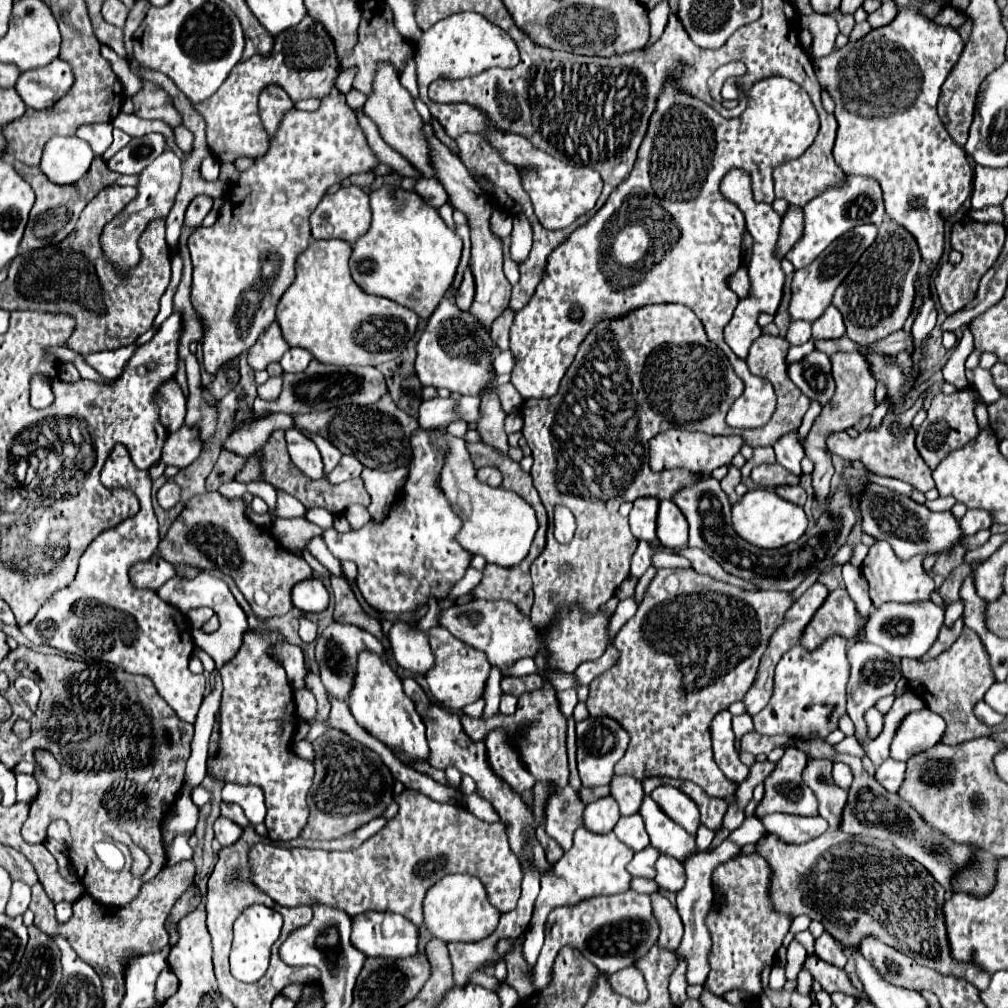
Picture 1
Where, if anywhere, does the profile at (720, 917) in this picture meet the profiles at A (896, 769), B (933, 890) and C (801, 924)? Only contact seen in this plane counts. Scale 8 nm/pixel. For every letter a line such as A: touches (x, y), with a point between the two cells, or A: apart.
A: apart
B: touches (767, 887)
C: touches (789, 926)

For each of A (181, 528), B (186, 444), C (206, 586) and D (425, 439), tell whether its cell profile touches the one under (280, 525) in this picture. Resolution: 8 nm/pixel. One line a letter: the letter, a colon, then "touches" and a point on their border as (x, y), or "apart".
A: touches (279, 542)
B: apart
C: apart
D: touches (314, 524)

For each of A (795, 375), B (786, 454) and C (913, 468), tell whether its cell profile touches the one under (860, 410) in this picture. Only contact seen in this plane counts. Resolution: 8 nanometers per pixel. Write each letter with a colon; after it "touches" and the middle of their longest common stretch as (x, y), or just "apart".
A: touches (833, 381)
B: touches (802, 449)
C: touches (829, 437)

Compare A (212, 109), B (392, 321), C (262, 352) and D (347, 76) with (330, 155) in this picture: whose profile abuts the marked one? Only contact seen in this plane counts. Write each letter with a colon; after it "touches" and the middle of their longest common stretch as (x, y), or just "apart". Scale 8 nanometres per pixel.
A: touches (266, 149)
B: touches (292, 281)
C: touches (260, 335)
D: touches (339, 88)

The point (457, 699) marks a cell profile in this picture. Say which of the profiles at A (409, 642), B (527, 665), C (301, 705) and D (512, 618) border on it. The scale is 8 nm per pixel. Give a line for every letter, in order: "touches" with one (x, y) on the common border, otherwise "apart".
A: touches (431, 651)
B: apart
C: apart
D: touches (465, 642)

